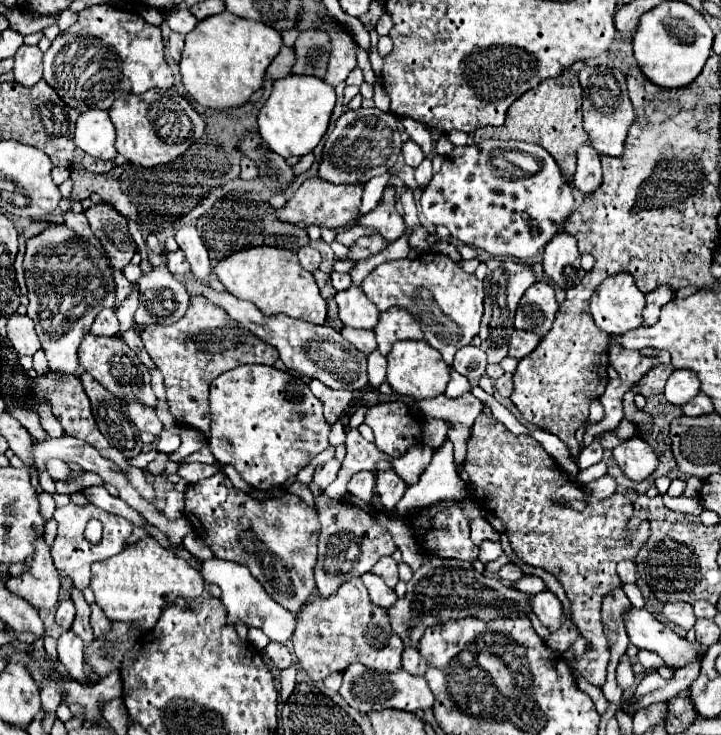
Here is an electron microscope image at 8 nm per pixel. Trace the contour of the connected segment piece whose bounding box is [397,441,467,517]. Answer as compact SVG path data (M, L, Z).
M445 441L441 449L435 451L433 461L421 473L419 481L407 487L403 499L397 503L397 513L401 517L411 515L413 511L419 511L439 499L463 501L467 497L465 481L461 481L451 461L453 461L453 445L451 441Z

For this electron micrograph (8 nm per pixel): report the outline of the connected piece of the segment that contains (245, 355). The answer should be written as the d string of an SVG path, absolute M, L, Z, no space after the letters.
M193 297L189 309L183 319L171 323L167 327L153 325L141 333L143 345L153 359L155 367L163 373L169 409L175 415L177 423L183 427L193 427L209 437L209 387L217 375L245 365L245 363L261 363L273 365L279 355L277 349L269 347L261 339L257 339L251 331L239 327L221 307L207 301L205 297Z

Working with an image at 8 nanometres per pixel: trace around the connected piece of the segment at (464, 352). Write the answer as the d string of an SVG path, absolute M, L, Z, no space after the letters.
M467 345L467 347L461 347L461 349L455 353L453 369L455 369L457 373L465 375L469 381L477 381L479 377L483 377L483 375L485 375L485 365L487 365L485 353L483 353L479 347Z

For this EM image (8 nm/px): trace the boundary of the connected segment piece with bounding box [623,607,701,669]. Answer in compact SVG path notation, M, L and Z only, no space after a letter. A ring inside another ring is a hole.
M631 607L623 613L625 631L629 641L637 649L647 649L657 653L671 669L685 667L697 659L697 649L701 643L689 643L687 639L675 635L669 627L659 623L649 611Z

